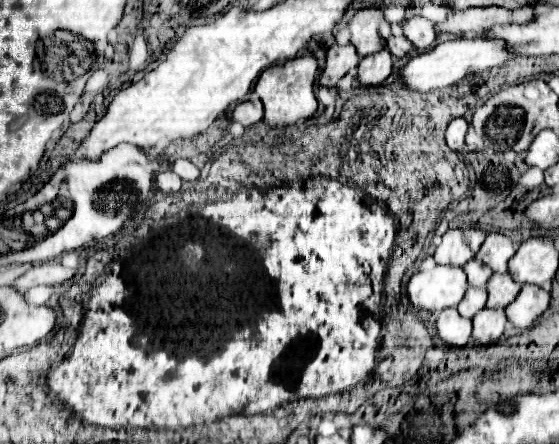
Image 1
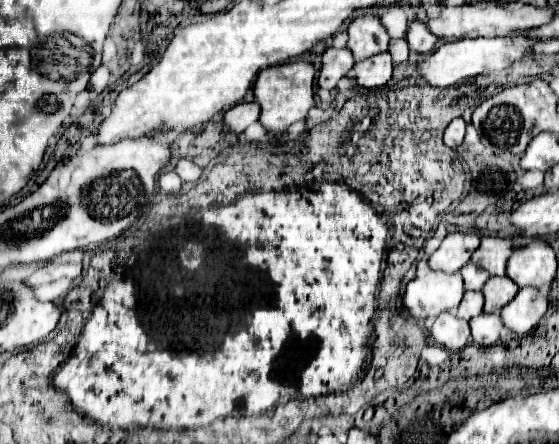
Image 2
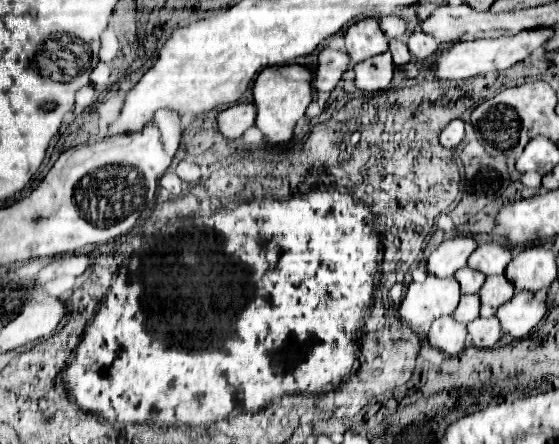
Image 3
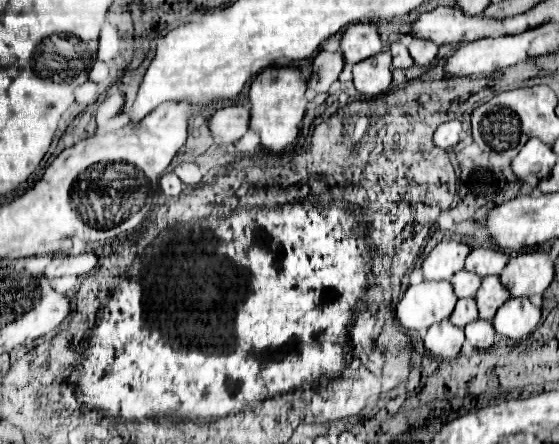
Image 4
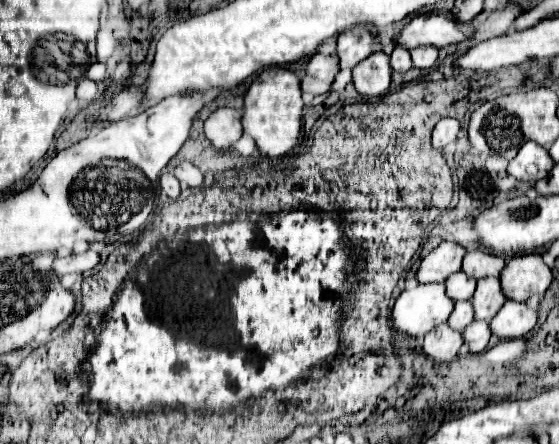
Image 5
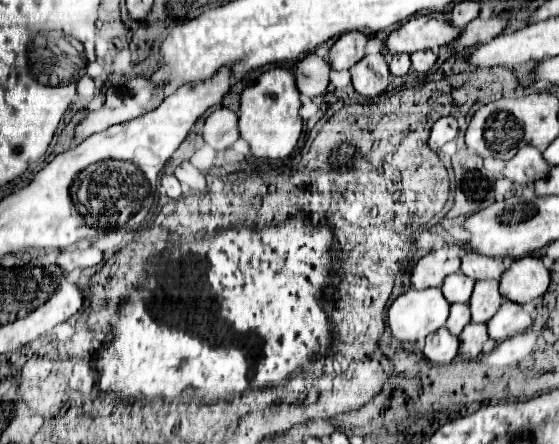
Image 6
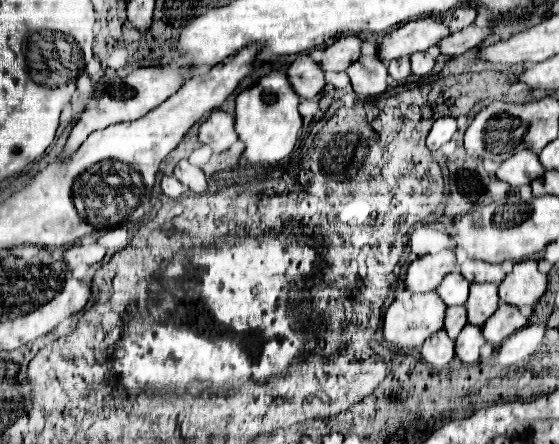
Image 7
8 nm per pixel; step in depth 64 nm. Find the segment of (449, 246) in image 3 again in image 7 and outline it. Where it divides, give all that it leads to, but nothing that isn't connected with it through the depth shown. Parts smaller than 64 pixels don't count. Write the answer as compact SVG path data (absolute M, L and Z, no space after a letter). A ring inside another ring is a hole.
M442 250L438 254L428 254L410 262L406 270L404 286L410 294L416 292L432 292L440 280L450 274L456 266L454 250Z

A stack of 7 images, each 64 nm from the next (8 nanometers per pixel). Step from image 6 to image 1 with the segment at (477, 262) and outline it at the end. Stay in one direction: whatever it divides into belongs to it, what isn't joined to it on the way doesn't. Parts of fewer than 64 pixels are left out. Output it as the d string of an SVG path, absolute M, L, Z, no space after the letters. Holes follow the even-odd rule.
M488 234L480 250L476 252L476 260L480 260L484 266L492 268L496 274L504 274L508 270L508 260L516 252L514 242L504 234Z

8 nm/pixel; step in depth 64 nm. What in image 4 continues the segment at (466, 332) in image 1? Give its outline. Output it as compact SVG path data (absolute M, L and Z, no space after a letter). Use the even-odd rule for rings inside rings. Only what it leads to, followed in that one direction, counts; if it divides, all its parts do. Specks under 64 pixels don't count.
M450 320L434 324L424 336L424 348L442 360L456 358L460 354L462 344L464 344L464 330L450 324Z

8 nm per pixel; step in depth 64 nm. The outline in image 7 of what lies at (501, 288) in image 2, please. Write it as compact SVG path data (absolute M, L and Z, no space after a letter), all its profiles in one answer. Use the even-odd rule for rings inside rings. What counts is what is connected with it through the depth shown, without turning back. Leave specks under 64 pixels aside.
M472 284L466 302L468 324L482 326L498 308L498 284Z

